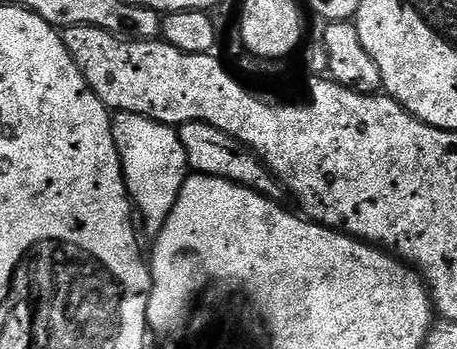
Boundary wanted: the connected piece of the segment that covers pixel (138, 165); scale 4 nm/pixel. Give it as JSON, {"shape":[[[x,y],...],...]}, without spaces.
{"shape":[[[117,112],[112,115],[112,119],[113,139],[119,152],[121,170],[125,173],[125,186],[129,189],[136,213],[139,218],[141,213],[145,221],[146,232],[149,236],[155,236],[167,220],[187,177],[183,144],[179,144],[179,136],[174,127],[164,126],[162,122],[147,116]]]}

